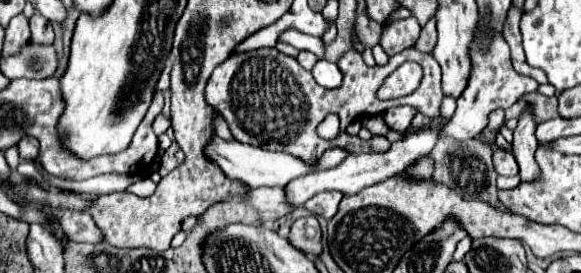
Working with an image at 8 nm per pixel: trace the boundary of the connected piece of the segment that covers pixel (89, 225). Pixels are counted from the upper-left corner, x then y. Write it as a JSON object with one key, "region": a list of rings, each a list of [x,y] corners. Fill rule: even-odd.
{"region":[[[63,212],[61,228],[69,240],[75,242],[103,242],[101,228],[89,216],[89,212]]]}

